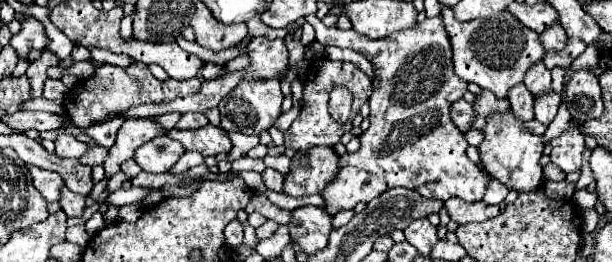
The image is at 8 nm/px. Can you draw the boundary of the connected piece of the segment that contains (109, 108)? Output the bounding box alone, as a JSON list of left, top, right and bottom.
[65,63,201,127]

